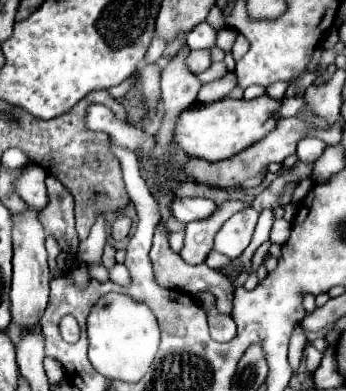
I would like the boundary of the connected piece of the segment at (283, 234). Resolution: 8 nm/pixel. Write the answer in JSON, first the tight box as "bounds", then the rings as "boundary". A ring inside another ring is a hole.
{"bounds":[271,220,291,244],"boundary":[[[275,220],[273,228],[271,228],[271,242],[285,244],[289,240],[289,234],[291,234],[291,222],[287,222],[287,220]]]}

